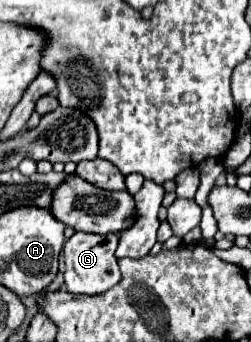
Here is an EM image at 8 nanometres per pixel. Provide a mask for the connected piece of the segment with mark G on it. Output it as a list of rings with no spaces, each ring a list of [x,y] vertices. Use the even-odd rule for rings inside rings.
[[[76,231],[66,243],[64,243],[64,289],[70,293],[84,293],[84,295],[100,295],[108,291],[112,285],[120,281],[120,269],[116,263],[116,245],[118,235],[96,235],[96,233],[82,233]]]

